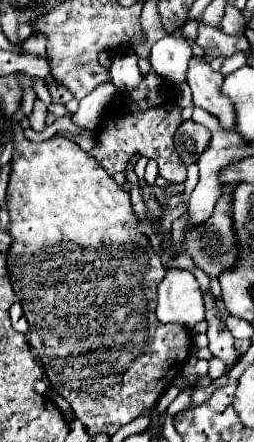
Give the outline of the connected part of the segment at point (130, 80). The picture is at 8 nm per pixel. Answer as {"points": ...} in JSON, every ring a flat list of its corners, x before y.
{"points":[[122,51,114,57,110,75,112,75,112,83,116,83,116,89,128,91,128,87,136,87,136,83,140,83,142,73,140,73,136,61,138,61,138,57,134,51]]}

